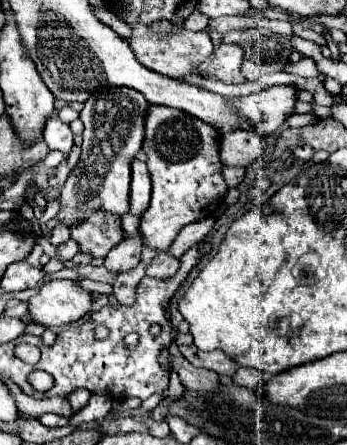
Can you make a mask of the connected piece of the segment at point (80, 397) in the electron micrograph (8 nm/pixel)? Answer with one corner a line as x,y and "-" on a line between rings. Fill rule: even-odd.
76,388
68,400
70,400
70,406
74,408
74,412
78,412
80,408
84,408
88,404
88,398
90,398
90,392
86,388

